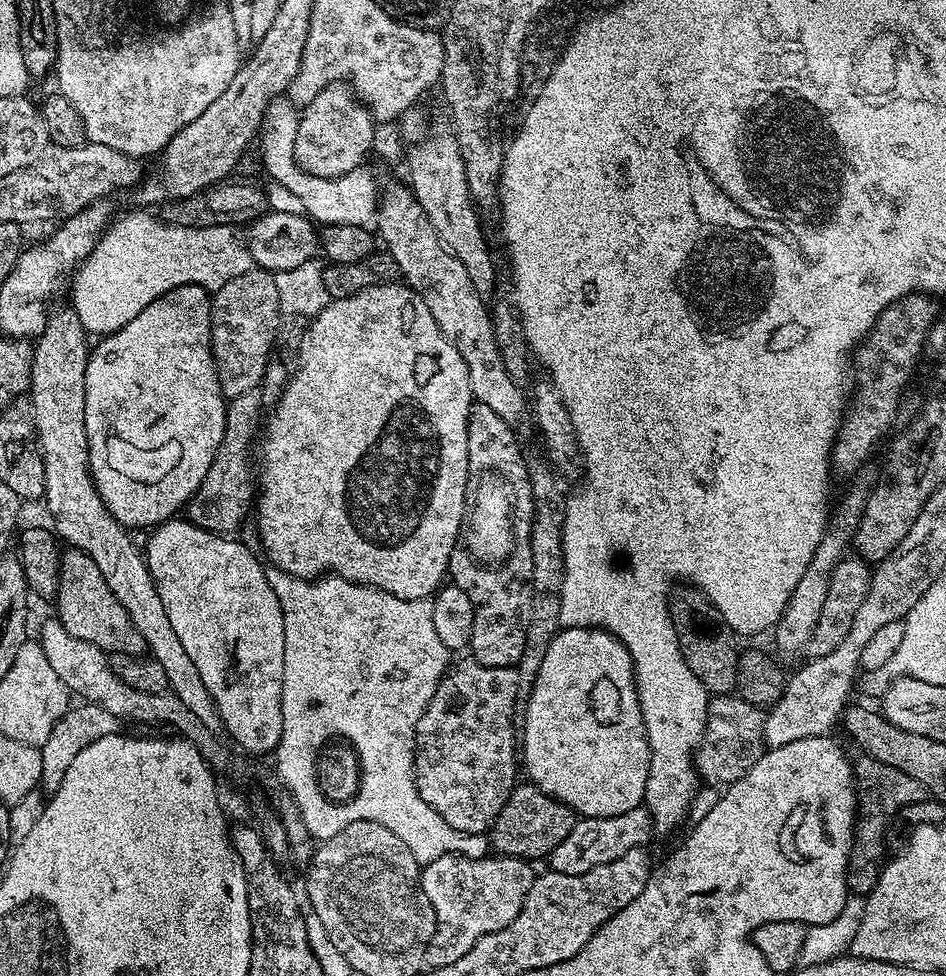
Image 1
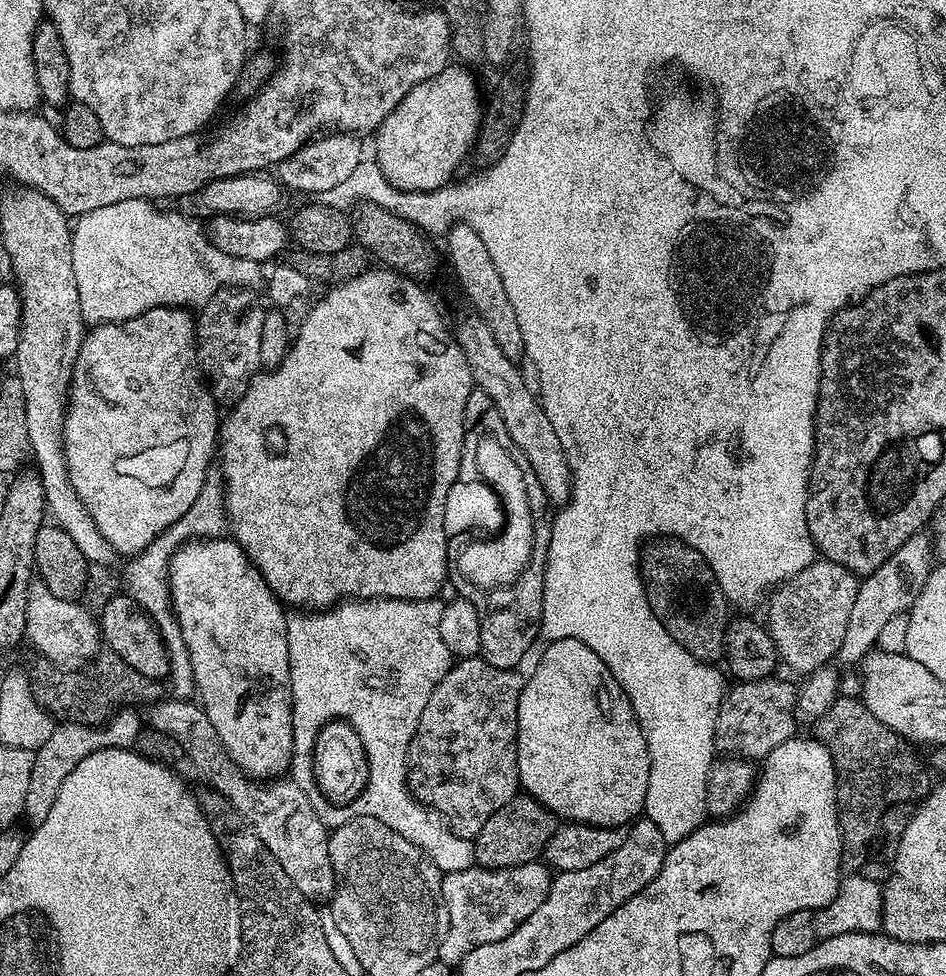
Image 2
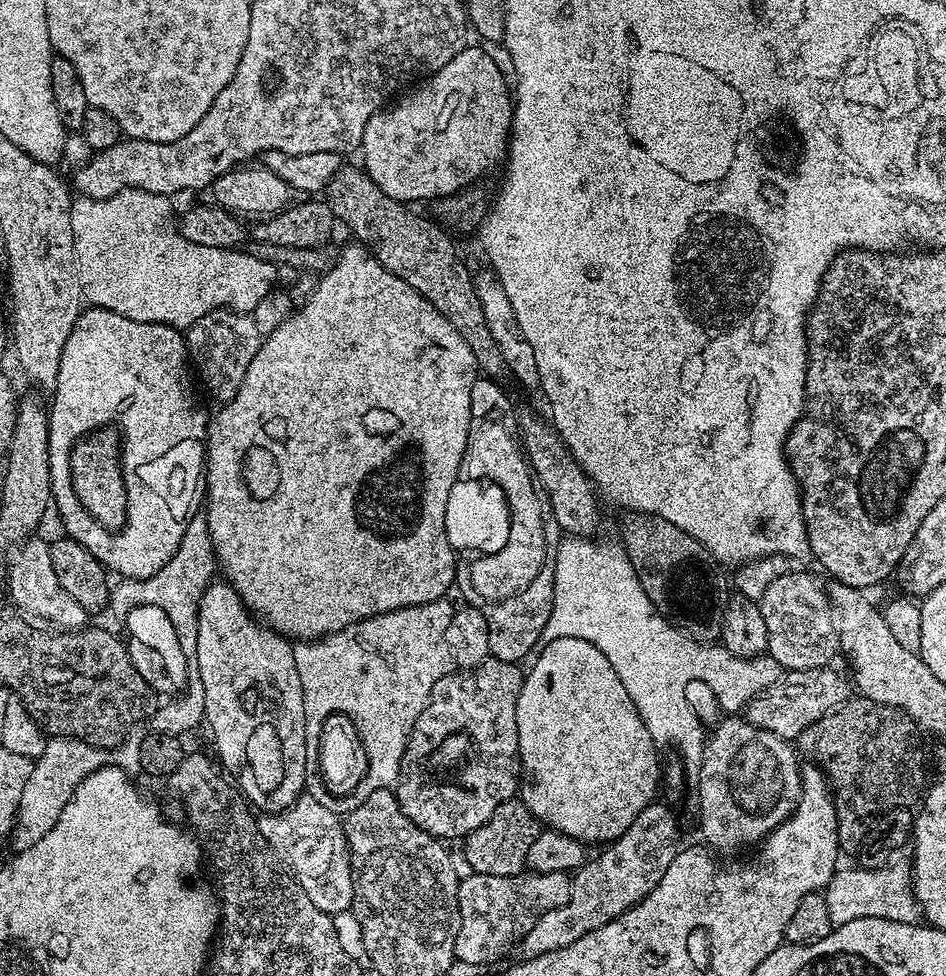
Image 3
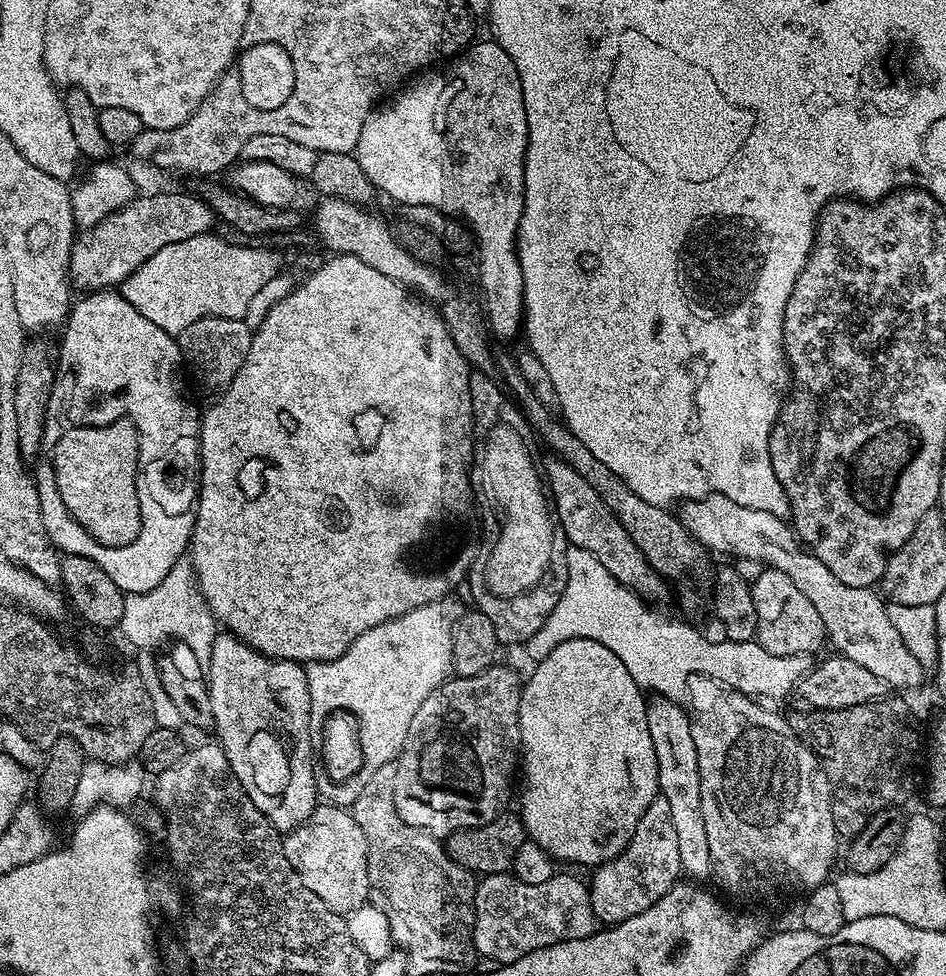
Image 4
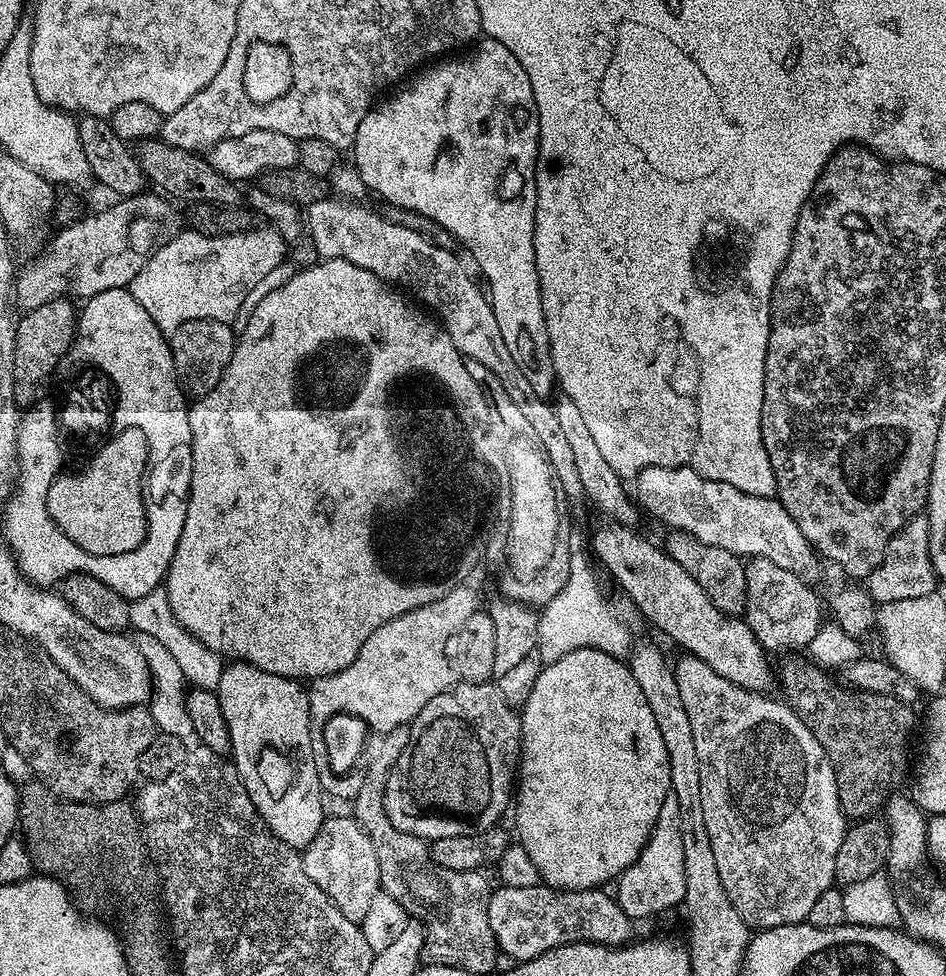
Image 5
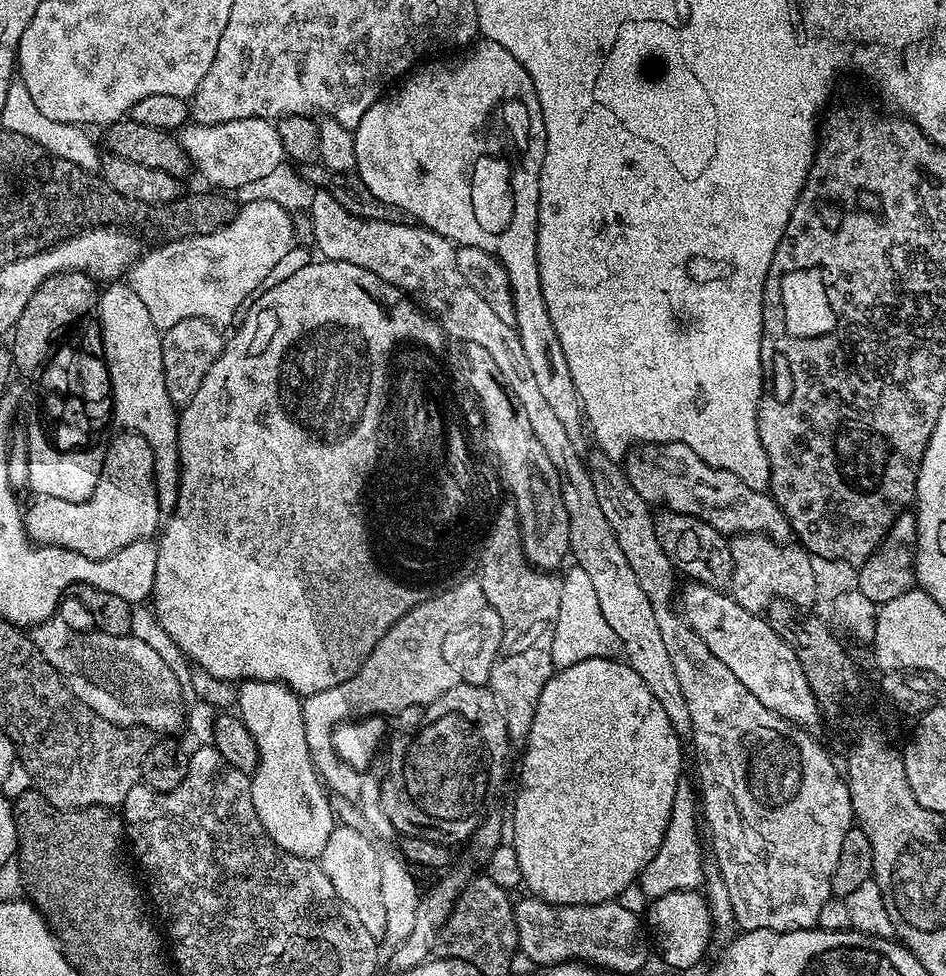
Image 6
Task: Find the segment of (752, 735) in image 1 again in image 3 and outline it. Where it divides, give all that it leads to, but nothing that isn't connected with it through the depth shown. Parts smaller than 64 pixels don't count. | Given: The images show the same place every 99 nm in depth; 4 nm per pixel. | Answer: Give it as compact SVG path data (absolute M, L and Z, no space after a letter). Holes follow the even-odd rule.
M835 667L811 668L810 670L785 671L780 680L762 693L758 693L746 707L746 719L762 730L770 730L770 734L778 734L784 740L795 741L818 718L827 712L839 709L854 692L849 677L835 672Z

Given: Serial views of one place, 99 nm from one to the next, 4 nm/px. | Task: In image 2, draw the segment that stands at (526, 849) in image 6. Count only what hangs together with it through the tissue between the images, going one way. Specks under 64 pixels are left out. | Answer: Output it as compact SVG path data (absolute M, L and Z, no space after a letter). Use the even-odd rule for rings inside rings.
M553 640L547 645L548 649L540 656L540 661L536 664L536 669L524 681L524 688L520 692L518 702L518 722L516 723L516 761L518 762L518 774L520 775L520 788L527 795L530 795L542 806L549 808L554 815L564 822L575 822L577 824L589 824L599 828L624 828L631 825L643 813L646 802L646 790L650 786L650 754L646 746L646 738L640 729L638 718L630 706L630 698L618 686L614 674L586 646L577 640Z

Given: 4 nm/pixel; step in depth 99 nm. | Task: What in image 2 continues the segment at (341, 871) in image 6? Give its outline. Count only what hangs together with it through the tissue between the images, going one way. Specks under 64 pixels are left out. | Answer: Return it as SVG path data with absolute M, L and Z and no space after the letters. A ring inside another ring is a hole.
M161 698L155 704L147 705L146 720L151 727L158 731L165 732L174 737L178 746L182 746L186 760L189 760L206 779L212 783L211 791L217 797L228 799L228 804L245 820L247 827L259 838L261 844L264 844L270 854L282 866L282 870L294 882L294 886L304 896L313 902L327 901L332 893L336 891L336 875L334 866L330 862L330 850L328 849L328 838L330 829L327 824L318 818L314 806L310 806L310 798L302 794L302 786L295 784L291 778L276 778L271 782L261 782L253 780L230 758L226 746L222 746L222 738L218 738L218 730L210 723L210 718L206 718L203 707L199 703L191 704L188 700L168 700Z

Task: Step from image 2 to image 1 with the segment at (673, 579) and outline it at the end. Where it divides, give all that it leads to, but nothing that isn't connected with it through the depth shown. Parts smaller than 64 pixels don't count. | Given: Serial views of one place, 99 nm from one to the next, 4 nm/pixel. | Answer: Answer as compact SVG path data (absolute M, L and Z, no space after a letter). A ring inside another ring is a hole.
M684 586L681 589L680 593L677 591L671 597L670 615L686 665L698 676L698 681L702 682L702 686L712 696L731 693L737 687L736 671L741 653L741 649L736 648L737 633L732 631L719 610L699 588Z

